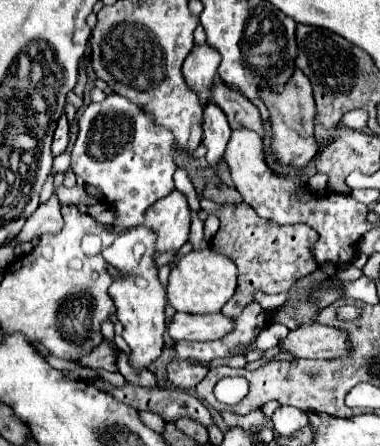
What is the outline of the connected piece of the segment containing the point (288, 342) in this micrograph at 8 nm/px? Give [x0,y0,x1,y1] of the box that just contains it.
[281,324,349,360]

